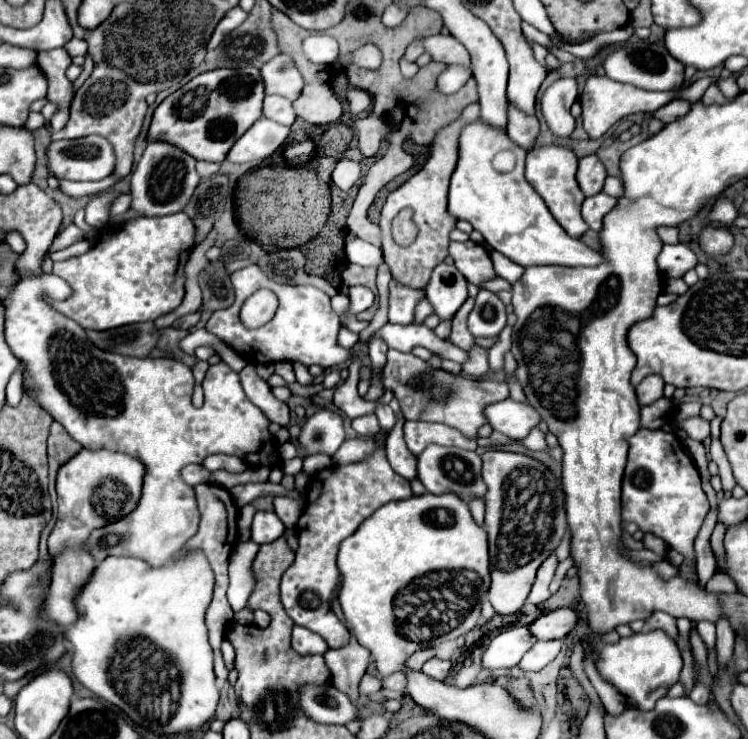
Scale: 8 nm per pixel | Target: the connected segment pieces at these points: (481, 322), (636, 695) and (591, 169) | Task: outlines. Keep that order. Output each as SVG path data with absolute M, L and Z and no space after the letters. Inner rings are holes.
M481 288L475 298L475 308L467 320L469 332L475 338L497 338L505 324L505 304L497 298L497 294Z
M651 630L651 632L639 632L629 638L621 638L617 644L605 644L599 650L599 658L595 662L595 668L599 676L615 686L623 698L629 700L629 706L641 712L653 710L655 702L667 694L667 690L679 682L681 674L681 652L677 650L677 644L663 634L663 630Z
M595 154L585 156L585 158L579 160L577 182L579 182L579 188L583 190L585 196L595 196L597 192L601 192L605 178L607 178L605 166Z

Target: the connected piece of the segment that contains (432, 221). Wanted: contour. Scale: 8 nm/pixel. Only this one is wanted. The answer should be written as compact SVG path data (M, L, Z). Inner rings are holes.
M469 104L461 118L449 126L445 126L435 142L433 142L433 150L431 156L427 160L427 164L415 174L411 176L401 188L397 188L395 192L391 192L381 208L381 216L379 216L379 226L381 226L381 250L383 250L383 258L385 264L391 270L393 280L397 280L403 286L409 288L425 288L431 272L437 264L441 264L447 258L447 230L451 232L455 228L455 218L449 216L447 218L447 190L449 190L449 178L455 170L457 164L457 140L459 140L459 132L465 124L473 122L479 118L479 104ZM403 208L413 208L413 222L419 228L417 240L411 246L397 246L393 236L391 236L391 220L397 216L399 210Z

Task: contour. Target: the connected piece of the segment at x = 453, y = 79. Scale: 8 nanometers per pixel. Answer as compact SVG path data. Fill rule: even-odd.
M445 66L445 70L437 78L437 90L441 94L455 94L461 90L461 86L465 86L471 76L471 66Z

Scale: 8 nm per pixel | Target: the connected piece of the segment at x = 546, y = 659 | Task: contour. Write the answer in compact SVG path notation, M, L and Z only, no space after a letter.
M549 640L549 642L537 642L527 654L525 658L521 658L519 668L521 670L541 670L545 668L557 654L559 648L563 646L563 640Z

